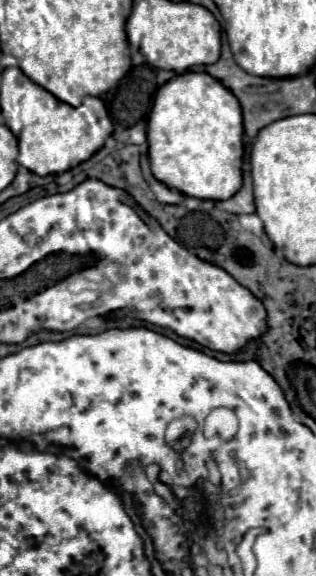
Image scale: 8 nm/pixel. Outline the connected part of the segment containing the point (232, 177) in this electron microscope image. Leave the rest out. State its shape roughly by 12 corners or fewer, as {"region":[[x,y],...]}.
{"region":[[208,73],[164,83],[154,177],[198,199],[242,185],[242,109]]}

